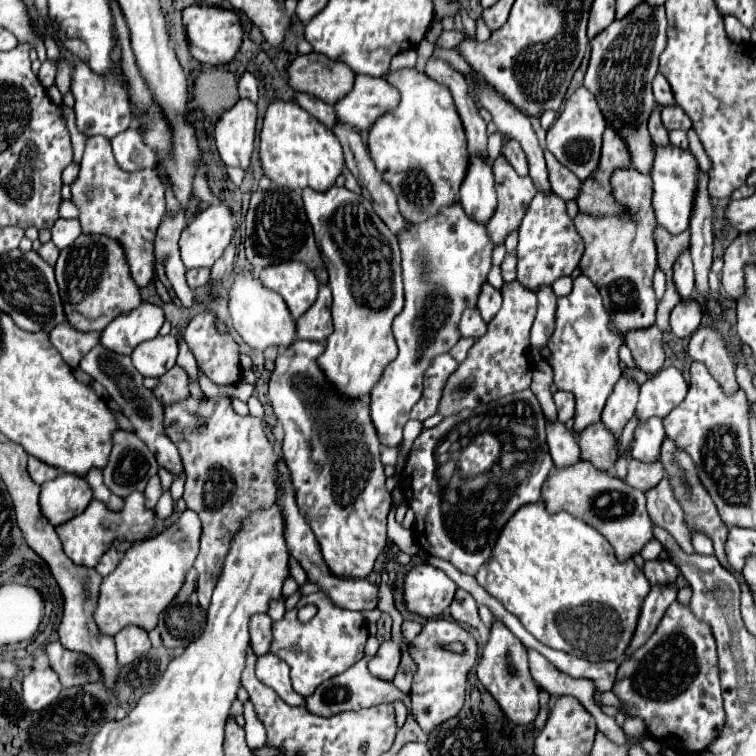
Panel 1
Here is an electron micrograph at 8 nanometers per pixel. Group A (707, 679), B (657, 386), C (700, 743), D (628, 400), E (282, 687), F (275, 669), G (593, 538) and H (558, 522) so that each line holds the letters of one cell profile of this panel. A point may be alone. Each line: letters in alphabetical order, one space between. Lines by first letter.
A C
B
D
E F
G H

